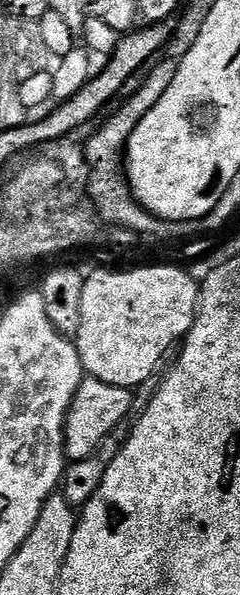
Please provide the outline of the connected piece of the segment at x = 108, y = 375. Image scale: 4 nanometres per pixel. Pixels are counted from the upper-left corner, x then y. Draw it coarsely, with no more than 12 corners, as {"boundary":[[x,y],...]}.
{"boundary":[[186,269],[95,270],[73,339],[84,371],[136,388],[199,309]]}

